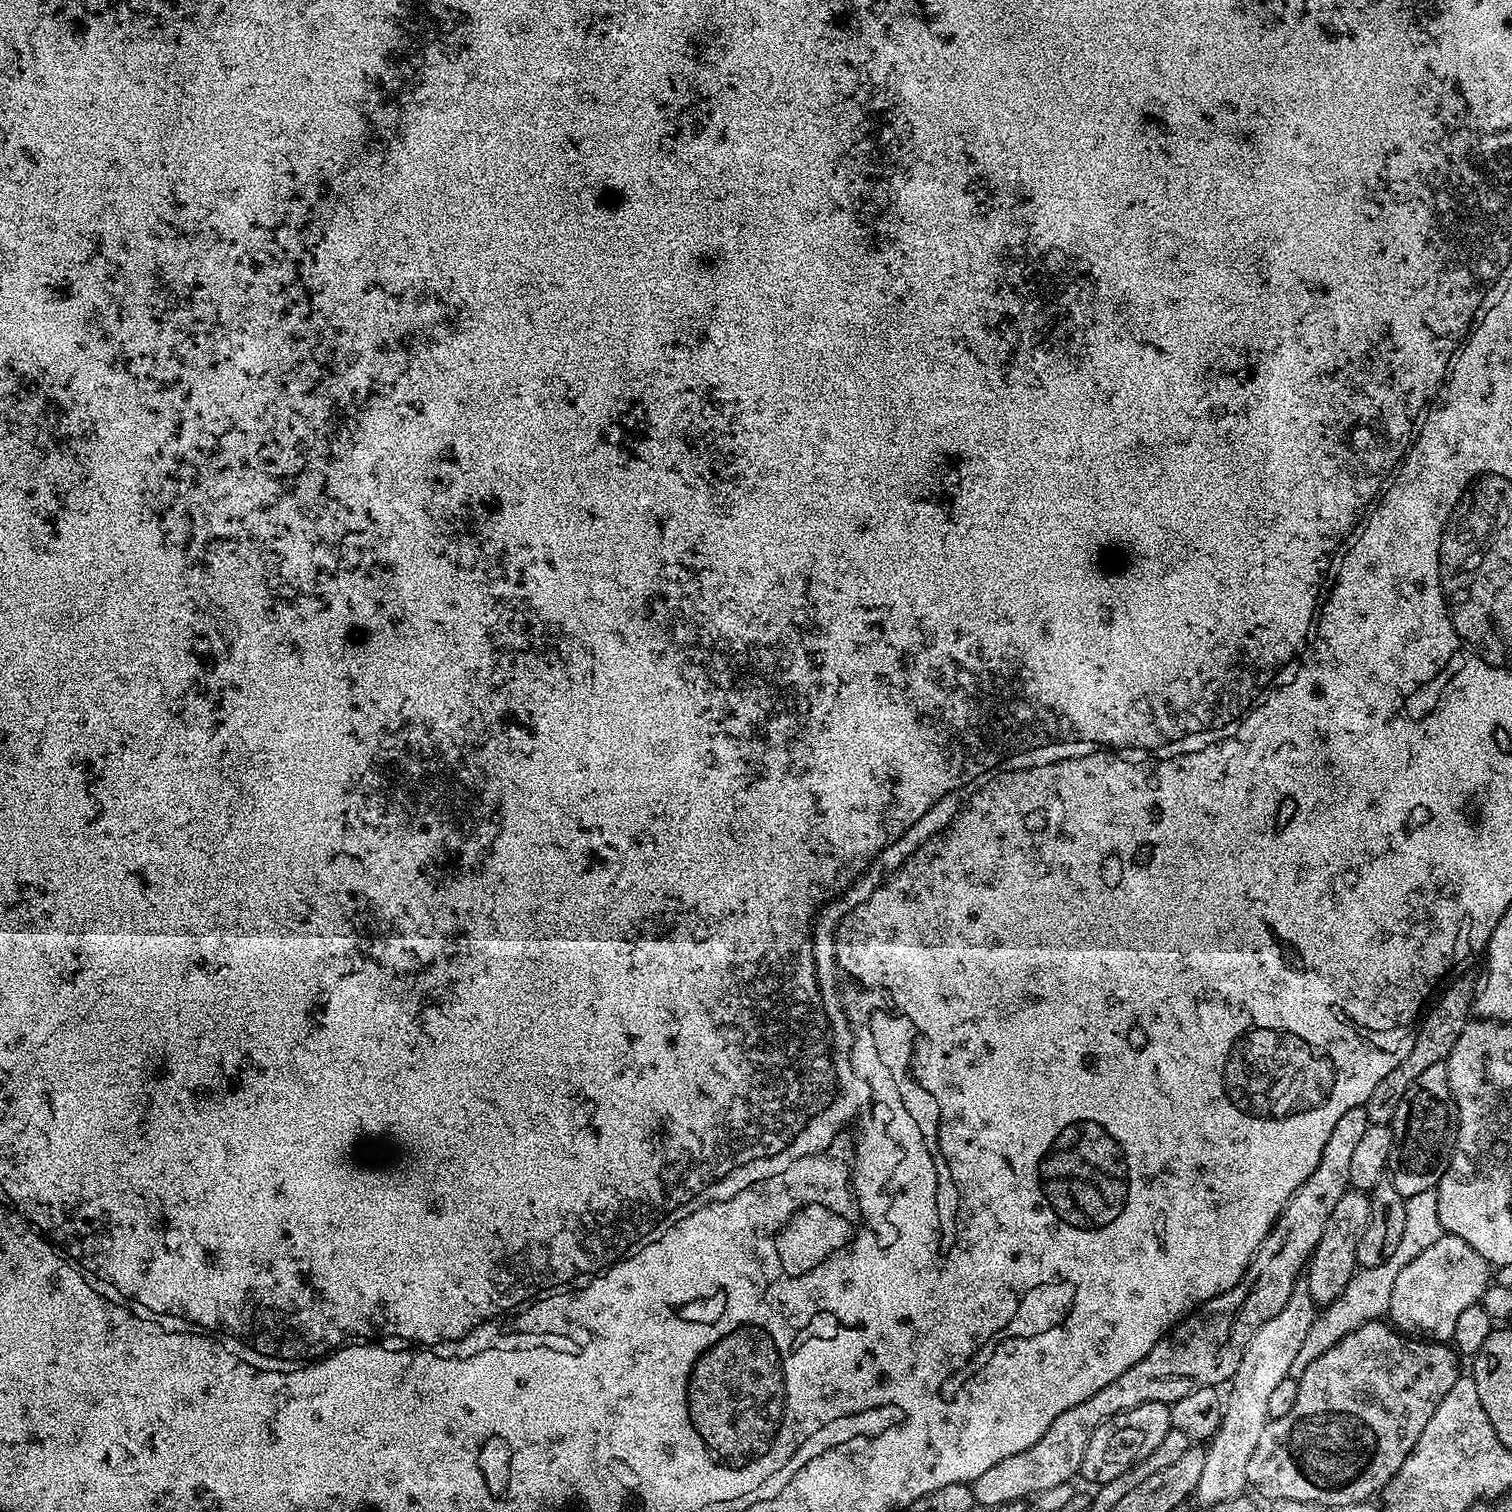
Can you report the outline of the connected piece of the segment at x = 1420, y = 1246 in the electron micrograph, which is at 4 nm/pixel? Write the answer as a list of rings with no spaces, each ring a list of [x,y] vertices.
[[[1435,1191],[1407,1197],[1404,1205],[1406,1206],[1406,1227],[1402,1230],[1402,1242],[1398,1242],[1398,1250],[1394,1250],[1394,1254],[1390,1254],[1390,1258],[1382,1262],[1382,1266],[1360,1268],[1356,1271],[1350,1278],[1350,1282],[1346,1282],[1344,1293],[1317,1315],[1314,1326],[1310,1326],[1310,1334],[1306,1334],[1306,1342],[1302,1342],[1302,1350],[1298,1350],[1298,1354],[1294,1357],[1294,1366],[1291,1371],[1293,1377],[1299,1378],[1306,1370],[1306,1366],[1314,1362],[1314,1358],[1326,1354],[1330,1346],[1346,1338],[1346,1334],[1350,1334],[1358,1326],[1371,1320],[1387,1317],[1391,1291],[1398,1272],[1405,1269],[1414,1258],[1417,1258],[1418,1254],[1422,1253],[1422,1250],[1429,1249],[1434,1242],[1439,1240],[1442,1229],[1438,1218],[1438,1198]]]

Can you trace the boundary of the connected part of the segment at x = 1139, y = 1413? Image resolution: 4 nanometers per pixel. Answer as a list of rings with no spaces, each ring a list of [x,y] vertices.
[[[1146,1402],[1142,1406],[1134,1406],[1134,1410],[1114,1414],[1106,1422],[1102,1422],[1102,1426],[1094,1430],[1094,1434],[1090,1434],[1090,1446],[1086,1446],[1086,1455],[1082,1457],[1080,1476],[1092,1484],[1119,1481],[1126,1470],[1150,1458],[1150,1454],[1158,1450],[1162,1438],[1166,1438],[1171,1429],[1170,1407],[1162,1402]]]

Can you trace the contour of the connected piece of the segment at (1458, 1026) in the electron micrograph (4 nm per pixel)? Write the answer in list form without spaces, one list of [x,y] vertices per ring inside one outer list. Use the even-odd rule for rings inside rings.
[[[1464,974],[1453,979],[1439,993],[1435,1003],[1423,1013],[1416,1029],[1414,1046],[1410,1046],[1410,1054],[1406,1054],[1406,1058],[1402,1058],[1402,1062],[1398,1062],[1398,1066],[1394,1066],[1394,1070],[1390,1070],[1390,1074],[1386,1074],[1382,1082],[1378,1082],[1378,1086],[1374,1086],[1374,1094],[1370,1094],[1370,1098],[1364,1103],[1363,1107],[1368,1115],[1369,1124],[1391,1125],[1394,1114],[1398,1110],[1398,1102],[1402,1102],[1402,1094],[1406,1094],[1410,1082],[1414,1082],[1414,1078],[1418,1078],[1422,1070],[1447,1061],[1448,1056],[1454,1050],[1454,1042],[1458,1042],[1462,1030],[1470,1022],[1470,1017],[1474,1012],[1478,984],[1470,977],[1471,975]]]

